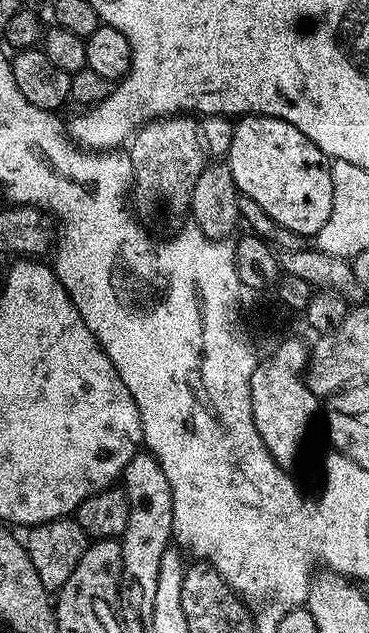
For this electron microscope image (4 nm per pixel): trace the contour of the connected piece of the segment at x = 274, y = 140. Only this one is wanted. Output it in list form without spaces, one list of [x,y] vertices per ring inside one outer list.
[[[247,115],[236,120],[234,127],[225,164],[231,169],[240,194],[253,199],[253,203],[258,203],[272,219],[281,223],[281,227],[293,231],[298,237],[314,238],[321,231],[321,227],[325,227],[329,211],[333,211],[333,179],[327,154],[319,150],[308,137],[301,135],[301,131],[293,127],[293,123],[276,117]]]

